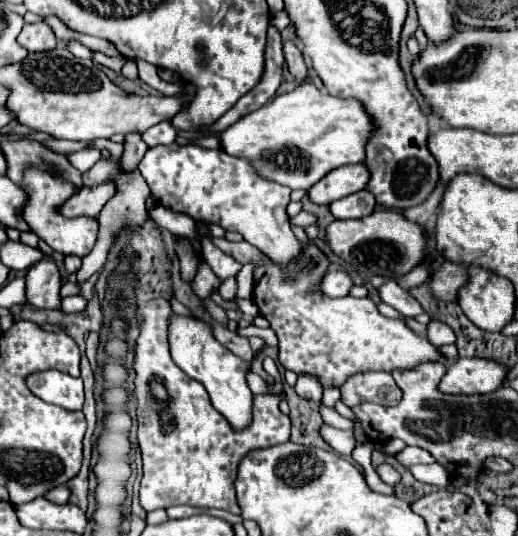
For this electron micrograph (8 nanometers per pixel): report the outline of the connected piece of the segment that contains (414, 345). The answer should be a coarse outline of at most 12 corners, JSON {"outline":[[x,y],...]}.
{"outline":[[246,241],[212,243],[258,265],[252,299],[278,363],[322,389],[356,373],[444,361],[370,299],[312,293],[318,247],[282,273]]}

